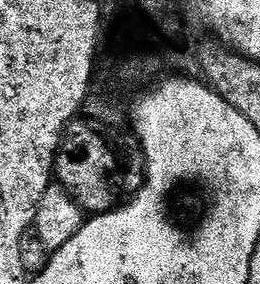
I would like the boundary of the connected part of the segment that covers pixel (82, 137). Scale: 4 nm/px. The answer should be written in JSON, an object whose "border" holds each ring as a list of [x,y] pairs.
{"border":[[[74,120],[65,130],[55,159],[55,182],[62,186],[86,215],[105,214],[118,205],[117,162],[113,154],[97,139],[98,131],[88,121]]]}

